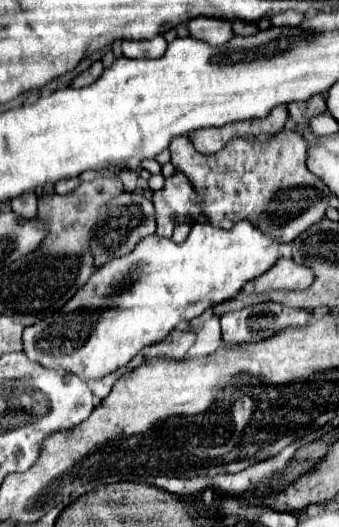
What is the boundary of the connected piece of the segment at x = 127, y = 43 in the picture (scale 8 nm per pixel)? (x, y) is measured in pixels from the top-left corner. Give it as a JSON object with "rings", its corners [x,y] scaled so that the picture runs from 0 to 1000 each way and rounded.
{"rings":[[[460,68],[448,76],[366,76],[360,106],[372,110],[472,110],[490,99],[484,68]]]}

